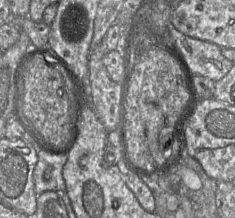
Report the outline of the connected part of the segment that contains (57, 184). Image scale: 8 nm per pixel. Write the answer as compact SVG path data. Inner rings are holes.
M38 150L38 162L35 166L33 178L37 196L45 191L65 191L63 167L68 154L50 154Z

